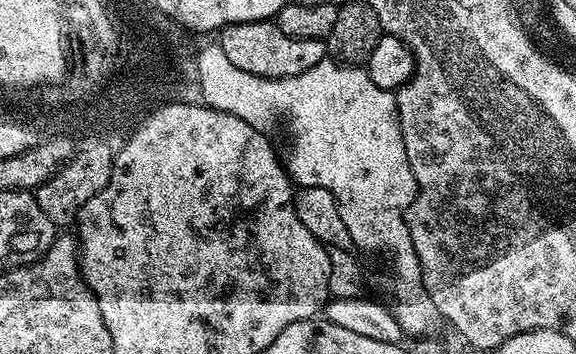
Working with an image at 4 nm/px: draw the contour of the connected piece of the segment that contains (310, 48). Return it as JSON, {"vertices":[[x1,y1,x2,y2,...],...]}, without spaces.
{"vertices":[[255,20,226,26,218,33,218,43,222,54,226,54,226,59,238,66,238,70,246,70,246,74,261,76,267,80,282,80,306,74,324,61,330,52,323,40,299,40,282,34,282,30,278,30,272,20]]}

